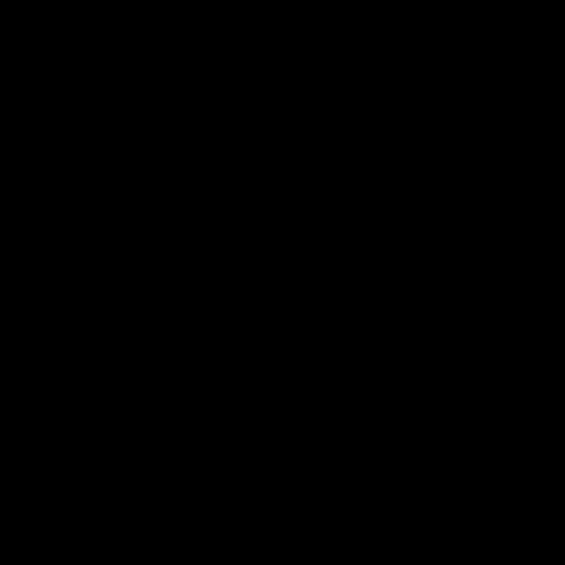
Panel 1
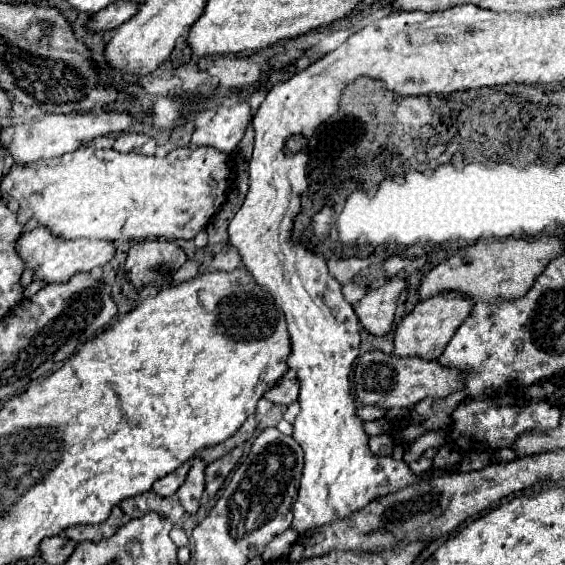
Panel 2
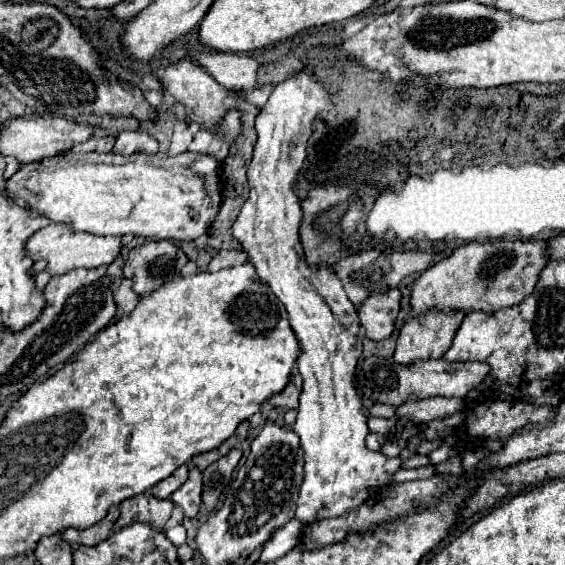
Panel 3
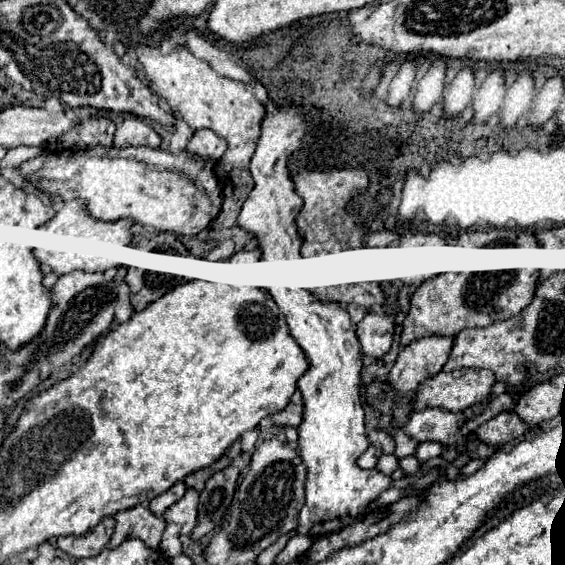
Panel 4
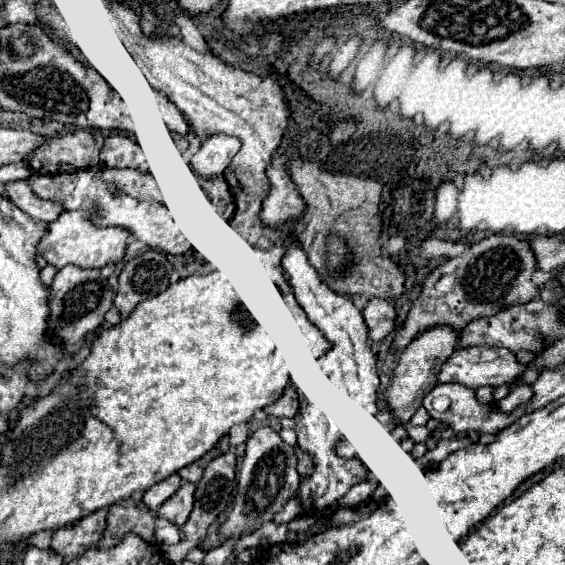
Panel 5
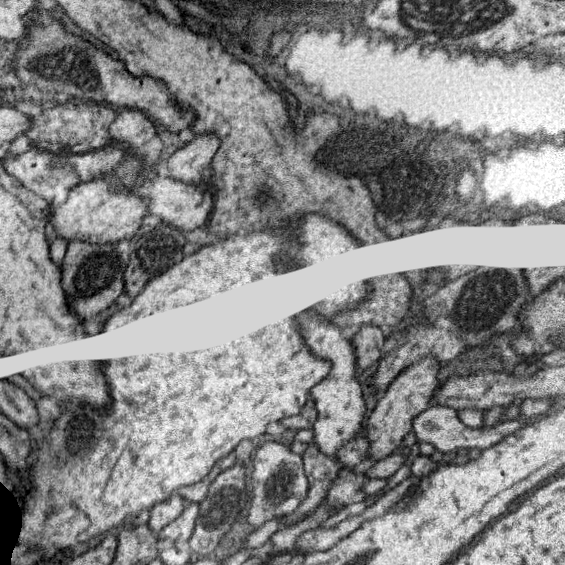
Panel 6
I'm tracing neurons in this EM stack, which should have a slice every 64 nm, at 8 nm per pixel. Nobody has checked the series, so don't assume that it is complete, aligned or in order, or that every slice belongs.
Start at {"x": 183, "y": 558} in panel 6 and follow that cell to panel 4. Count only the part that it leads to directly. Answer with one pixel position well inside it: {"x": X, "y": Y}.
{"x": 173, "y": 547}

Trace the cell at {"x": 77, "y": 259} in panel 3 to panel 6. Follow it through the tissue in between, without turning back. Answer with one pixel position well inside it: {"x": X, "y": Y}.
{"x": 94, "y": 213}

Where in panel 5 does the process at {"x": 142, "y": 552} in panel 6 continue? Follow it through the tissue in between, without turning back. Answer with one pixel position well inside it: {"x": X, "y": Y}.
{"x": 129, "y": 516}

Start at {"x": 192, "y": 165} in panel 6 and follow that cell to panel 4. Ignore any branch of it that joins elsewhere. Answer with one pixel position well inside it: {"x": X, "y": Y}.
{"x": 208, "y": 144}

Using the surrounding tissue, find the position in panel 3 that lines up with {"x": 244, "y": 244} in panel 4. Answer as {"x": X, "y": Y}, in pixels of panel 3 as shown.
{"x": 243, "y": 254}

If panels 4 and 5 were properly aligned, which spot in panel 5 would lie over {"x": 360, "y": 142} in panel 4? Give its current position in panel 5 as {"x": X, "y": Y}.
{"x": 372, "y": 147}

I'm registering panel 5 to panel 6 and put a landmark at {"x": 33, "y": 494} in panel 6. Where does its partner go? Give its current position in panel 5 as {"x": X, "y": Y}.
{"x": 17, "y": 469}

